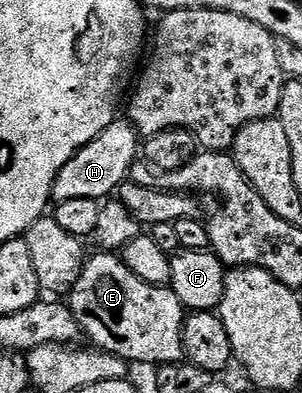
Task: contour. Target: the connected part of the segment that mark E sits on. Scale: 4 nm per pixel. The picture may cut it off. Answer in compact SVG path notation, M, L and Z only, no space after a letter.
M99 252L96 255L96 258L88 257L84 261L81 276L69 295L71 311L86 341L92 347L121 356L129 364L148 362L151 368L158 368L170 362L184 361L185 307L179 297L168 287L145 284L145 280L133 276L133 272L129 272L129 268L123 263L122 257L111 252Z

